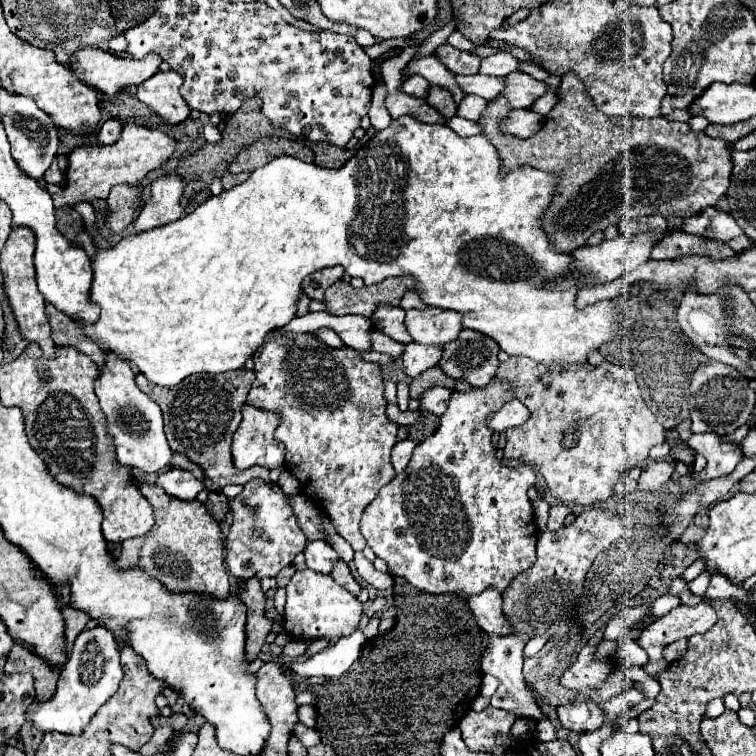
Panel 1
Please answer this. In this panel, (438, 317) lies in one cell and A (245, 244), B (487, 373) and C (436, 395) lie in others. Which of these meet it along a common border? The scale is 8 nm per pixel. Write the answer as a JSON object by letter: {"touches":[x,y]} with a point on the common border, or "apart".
{"A":{"touches":[449,309]},"B":{"touches":[453,340]},"C":"apart"}

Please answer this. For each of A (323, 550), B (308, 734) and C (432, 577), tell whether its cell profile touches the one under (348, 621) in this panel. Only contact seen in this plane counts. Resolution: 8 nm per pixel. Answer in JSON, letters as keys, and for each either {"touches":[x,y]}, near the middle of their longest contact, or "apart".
{"A":{"touches":[318,572]},"B":"apart","C":"apart"}

